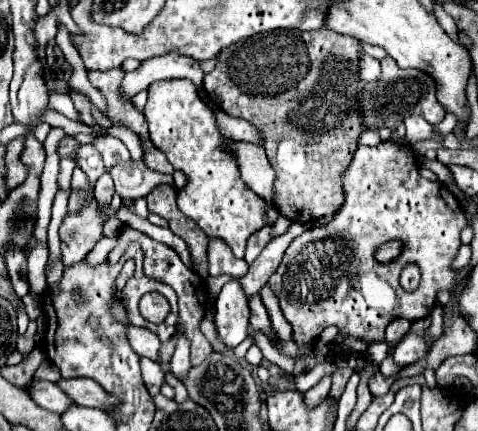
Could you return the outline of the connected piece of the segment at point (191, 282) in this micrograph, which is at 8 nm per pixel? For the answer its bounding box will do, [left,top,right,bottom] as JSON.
[109,228,207,328]

